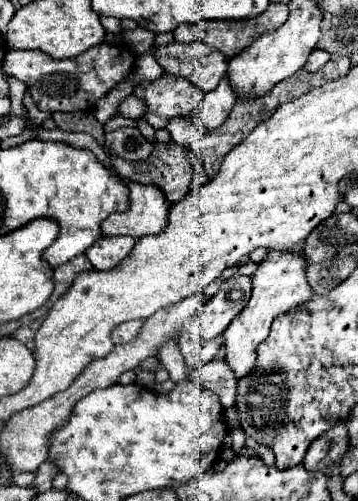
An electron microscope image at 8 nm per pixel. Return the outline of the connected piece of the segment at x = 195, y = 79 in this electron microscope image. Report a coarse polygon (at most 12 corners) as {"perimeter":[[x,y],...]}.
{"perimeter":[[202,42],[154,48],[164,72],[204,94],[226,76],[226,58]]}

